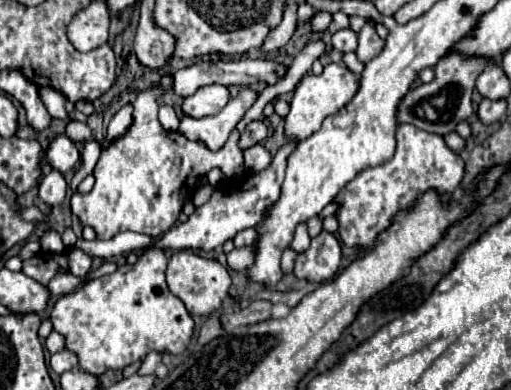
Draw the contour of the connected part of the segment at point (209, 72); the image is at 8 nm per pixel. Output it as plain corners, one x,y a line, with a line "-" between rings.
263,59
199,63
173,73
173,91
175,95
185,99
203,85
219,83
229,87
229,85
253,85
259,81
273,85
283,75
285,75
283,65
277,65
273,61
263,61

